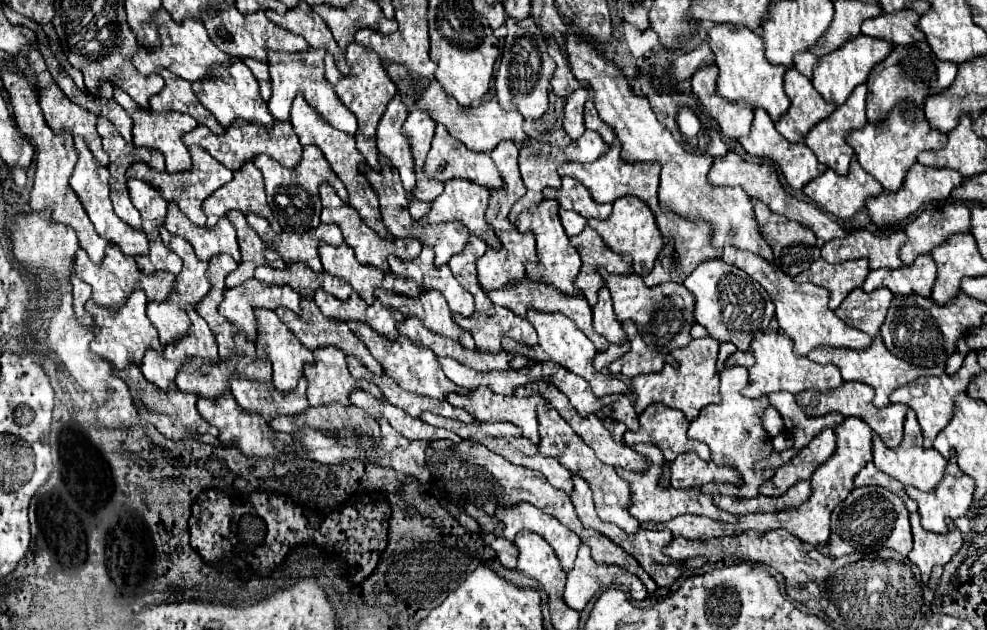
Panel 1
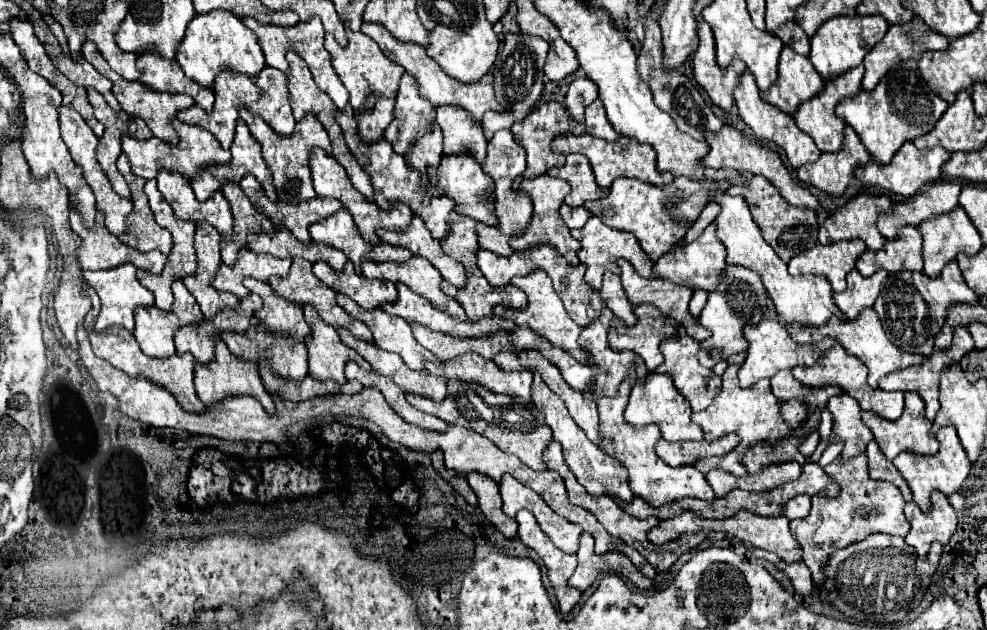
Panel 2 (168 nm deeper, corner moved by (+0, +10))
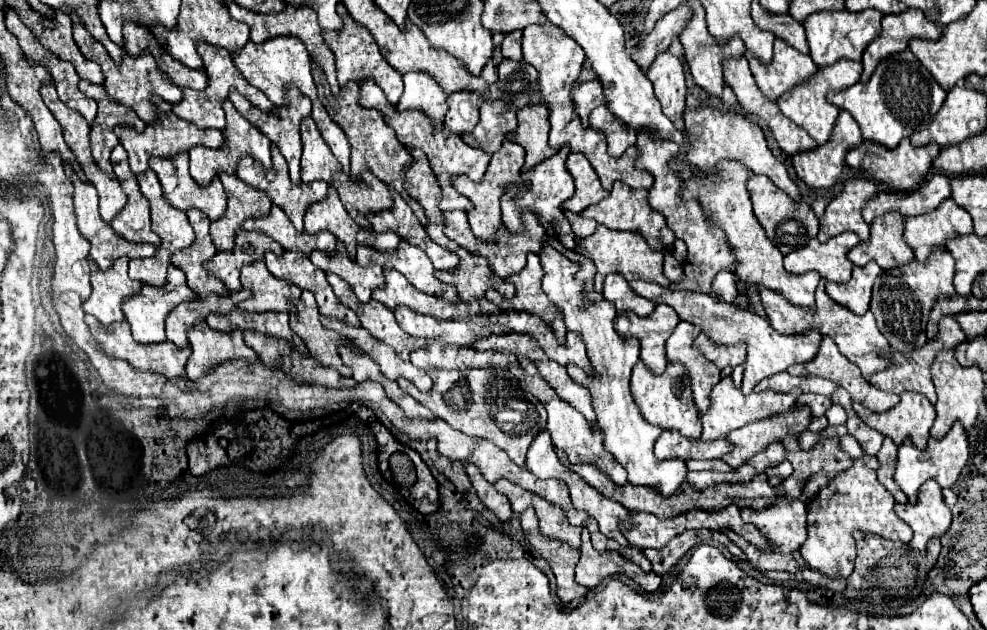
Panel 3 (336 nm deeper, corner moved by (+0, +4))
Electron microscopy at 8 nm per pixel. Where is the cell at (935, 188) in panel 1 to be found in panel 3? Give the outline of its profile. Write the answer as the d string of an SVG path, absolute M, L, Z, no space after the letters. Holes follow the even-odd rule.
M903 140L893 152L885 152L885 148L877 148L877 144L863 142L861 148L853 148L853 152L849 152L845 162L855 172L869 176L869 178L875 178L897 192L911 192L927 178L927 174L933 168L933 160L939 156L939 152L941 152L939 144L927 144L927 146L915 148L915 146L911 146L909 140Z

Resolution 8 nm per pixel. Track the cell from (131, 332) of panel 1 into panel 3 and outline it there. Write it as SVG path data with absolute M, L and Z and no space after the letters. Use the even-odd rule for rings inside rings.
M119 258L109 270L101 272L93 260L91 264L91 296L83 304L83 310L95 316L105 328L113 322L123 322L125 314L121 304L141 292L141 284L129 280L127 276L127 258Z

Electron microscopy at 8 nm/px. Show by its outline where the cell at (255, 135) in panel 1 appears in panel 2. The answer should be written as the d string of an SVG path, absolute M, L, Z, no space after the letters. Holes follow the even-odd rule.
M265 68L261 70L261 74L257 78L249 78L247 74L219 74L217 76L217 84L215 84L215 106L211 112L201 110L201 106L193 104L191 108L179 110L177 118L185 124L193 124L193 126L201 126L205 130L209 130L219 142L221 146L225 146L225 150L229 150L231 142L233 142L233 134L235 134L235 122L239 118L239 104L245 104L247 108L251 108L253 114L261 116L273 130L277 130L277 134L291 134L295 120L291 114L291 106L287 100L287 76L281 70L275 68Z

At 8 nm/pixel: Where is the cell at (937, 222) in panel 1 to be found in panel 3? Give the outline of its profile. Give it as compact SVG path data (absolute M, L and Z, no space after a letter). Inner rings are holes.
M935 172L915 192L907 192L907 194L879 192L877 200L871 200L869 204L865 204L863 218L867 224L873 224L877 216L885 216L889 212L897 212L905 218L919 216L919 214L933 212L941 202L949 198L951 198L949 178Z

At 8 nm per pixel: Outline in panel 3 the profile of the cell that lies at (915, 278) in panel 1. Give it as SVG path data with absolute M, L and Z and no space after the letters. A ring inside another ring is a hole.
M885 216L885 220L877 220L877 224L871 224L869 242L861 242L853 248L853 252L849 252L849 260L855 266L877 262L883 270L913 262L915 254L903 238L903 228L903 216Z

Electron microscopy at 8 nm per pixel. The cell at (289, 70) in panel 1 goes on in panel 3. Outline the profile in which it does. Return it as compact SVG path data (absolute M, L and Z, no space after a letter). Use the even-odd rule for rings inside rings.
M229 4L227 8L229 8L229 12L231 12L231 16L233 16L235 20L241 20L241 22L245 22L245 24L249 26L249 30L251 30L251 42L253 42L253 44L261 44L261 42L271 40L271 38L277 38L277 36L297 36L297 38L305 44L309 56L311 56L311 58L319 64L319 68L325 72L327 82L329 82L329 86L331 86L331 94L333 94L335 98L339 96L341 86L339 86L339 82L337 82L337 78L335 78L335 60L333 60L333 54L329 52L329 48L325 46L325 40L323 40L323 36L321 36L321 26L319 26L319 22L317 22L317 14L315 14L311 8L293 8L293 6L287 6L287 10L285 10L281 16L257 16L255 12L249 12L249 10L245 10L245 8L239 8L237 4Z

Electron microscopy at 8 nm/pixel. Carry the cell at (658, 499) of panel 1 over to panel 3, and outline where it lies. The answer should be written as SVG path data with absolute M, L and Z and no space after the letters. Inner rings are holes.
M543 248L539 252L541 266L545 270L543 276L543 290L549 296L549 300L561 308L565 326L571 332L579 332L581 340L587 348L587 356L593 364L593 368L599 372L599 376L585 376L585 372L577 366L569 366L567 372L577 384L587 384L593 400L593 408L597 414L599 428L603 432L603 446L607 452L613 454L613 458L627 470L629 482L633 486L647 486L657 490L661 496L669 498L677 494L685 480L687 480L687 466L683 460L657 460L653 454L653 444L663 432L657 426L651 426L649 422L641 420L637 406L633 404L631 392L629 392L629 378L631 378L631 368L639 360L639 344L635 338L623 340L617 336L613 328L613 320L617 316L613 304L607 300L601 300L597 304L581 304L581 284L573 280L573 274L577 272L577 264L561 256L553 248Z

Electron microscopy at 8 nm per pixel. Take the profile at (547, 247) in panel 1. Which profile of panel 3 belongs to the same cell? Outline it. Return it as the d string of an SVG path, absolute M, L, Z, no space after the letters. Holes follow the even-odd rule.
M561 148L555 156L551 156L549 160L545 160L545 162L541 162L541 164L537 164L537 168L531 168L529 172L525 172L525 180L523 180L523 182L527 184L527 186L525 186L527 192L521 194L521 196L515 198L515 200L511 200L511 198L501 200L503 224L505 224L505 228L507 228L511 234L521 234L521 232L525 230L525 222L523 222L521 214L523 214L525 210L529 210L529 212L533 212L539 220L547 222L547 224L555 230L555 236L559 238L559 242L561 242L565 248L569 248L569 250L575 248L575 234L573 234L569 222L565 220L565 214L563 214L563 208L561 208L561 204L563 204L565 200L569 200L569 198L573 196L573 192L575 192L573 178L569 178L569 172L567 172L567 168L565 168L567 156L569 156L569 150L567 150L567 148Z

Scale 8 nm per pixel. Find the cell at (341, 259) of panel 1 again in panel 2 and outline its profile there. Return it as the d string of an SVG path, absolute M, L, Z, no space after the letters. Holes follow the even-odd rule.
M345 208L309 226L309 234L315 242L325 242L345 252L345 256L355 264L357 272L361 272L361 260L405 262L411 258L411 252L405 250L403 246L389 246L381 242L381 244L375 244L373 248L369 242L365 242L353 222L353 216Z

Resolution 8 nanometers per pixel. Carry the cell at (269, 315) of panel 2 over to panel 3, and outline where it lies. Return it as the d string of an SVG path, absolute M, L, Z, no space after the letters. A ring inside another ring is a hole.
M263 260L257 264L243 266L241 270L241 284L243 288L249 288L253 292L253 298L239 304L245 312L287 312L295 314L291 300L297 300L301 296L301 290L293 284L285 284L271 276L271 272L265 268Z

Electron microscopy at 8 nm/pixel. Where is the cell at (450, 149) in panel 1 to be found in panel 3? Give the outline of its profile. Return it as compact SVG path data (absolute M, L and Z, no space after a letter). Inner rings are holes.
M459 92L449 96L445 128L455 136L465 136L473 132L473 128L479 122L479 102L481 98L473 96L471 92Z

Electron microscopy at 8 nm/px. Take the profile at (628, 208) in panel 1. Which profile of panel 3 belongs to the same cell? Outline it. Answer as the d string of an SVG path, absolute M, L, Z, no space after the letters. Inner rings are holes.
M615 182L613 190L609 192L609 196L605 200L585 208L585 218L593 218L597 224L601 224L609 230L639 232L645 238L645 242L649 244L649 248L653 248L655 252L669 252L675 242L675 234L667 228L665 218L649 206L647 198L649 198L647 190L635 190L623 182Z

